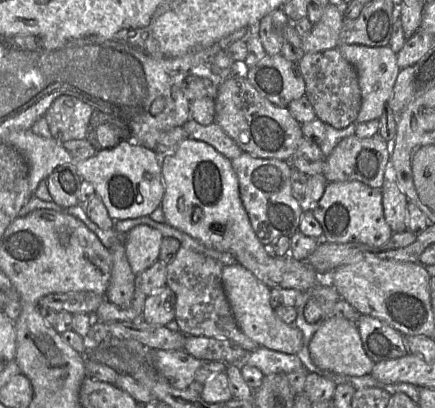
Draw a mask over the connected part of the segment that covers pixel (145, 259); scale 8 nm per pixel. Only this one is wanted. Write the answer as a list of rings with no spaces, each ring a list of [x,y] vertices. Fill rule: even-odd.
[[[139,225],[126,234],[126,256],[133,274],[143,272],[159,260],[164,236],[151,226]]]

